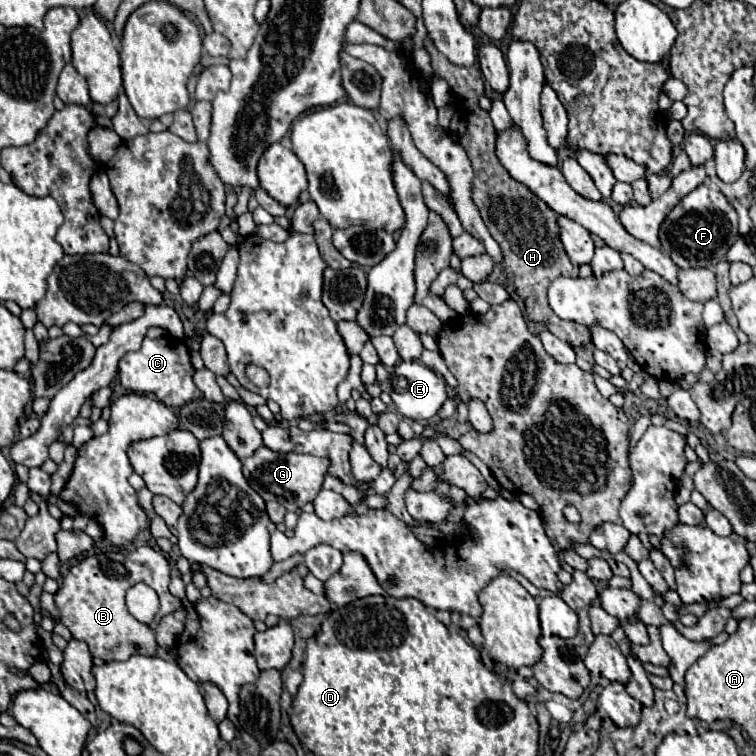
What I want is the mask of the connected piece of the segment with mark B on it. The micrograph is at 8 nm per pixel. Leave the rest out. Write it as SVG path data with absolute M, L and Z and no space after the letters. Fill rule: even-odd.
M142 546L130 554L96 554L84 558L80 564L72 566L64 576L60 590L54 594L56 608L60 612L60 622L72 632L76 640L88 644L90 654L102 658L104 662L128 660L138 650L146 656L154 656L156 644L156 626L158 622L178 610L182 602L168 590L170 584L170 562L150 546ZM138 582L148 584L160 596L160 610L152 624L140 624L124 604L126 590Z

